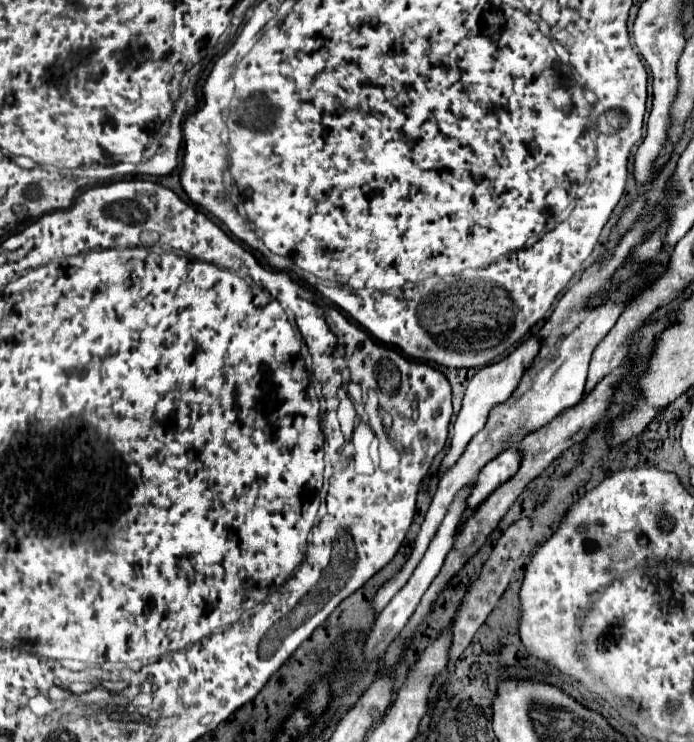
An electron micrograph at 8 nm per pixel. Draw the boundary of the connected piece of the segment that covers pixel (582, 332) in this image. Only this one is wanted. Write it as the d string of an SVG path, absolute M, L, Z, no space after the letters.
M659 212L647 214L643 218L643 222L637 224L635 230L629 230L617 242L617 246L611 250L611 258L607 262L603 262L603 266L599 266L599 262L591 264L583 272L583 278L575 286L571 286L563 294L563 298L557 302L549 322L539 330L539 336L543 338L543 346L539 350L539 356L535 358L533 366L525 372L519 388L513 392L513 396L505 404L499 404L491 410L485 428L479 434L475 434L475 438L469 442L469 446L467 446L465 454L459 458L459 462L439 480L439 488L433 496L433 502L431 502L427 516L421 524L421 530L413 542L411 556L407 558L405 566L395 574L395 578L391 578L391 582L385 582L383 590L379 590L379 594L375 594L375 616L379 616L383 606L387 606L387 602L407 584L407 578L411 578L415 566L419 564L419 558L423 558L431 538L435 536L435 530L439 528L439 522L443 522L443 518L447 514L447 506L451 506L451 502L455 500L455 494L459 494L459 490L463 490L463 486L467 486L467 482L471 482L471 478L475 478L487 462L491 462L499 452L503 452L503 442L507 442L507 438L515 438L515 442L511 442L511 446L507 446L507 448L515 448L519 444L519 438L523 438L523 434L527 434L527 430L537 430L539 426L547 426L547 422L551 422L551 418L555 418L555 414L563 412L567 406L575 406L575 402L581 400L591 354L593 354L595 346L603 340L603 336L615 326L621 312L625 310L623 300L633 290L633 286L641 282L641 272L635 278L631 278L627 284L623 284L613 294L613 298L607 304L599 306L597 310L593 310L593 312L583 310L583 304L587 298L603 292L603 288L607 286L607 280L627 260L629 250L635 244L639 244L645 238L647 230L655 228L661 222L661 218L663 218L663 214L659 214Z

